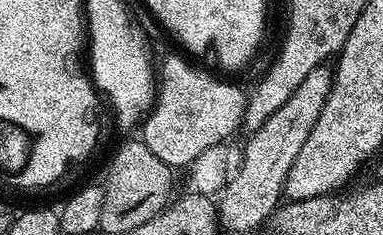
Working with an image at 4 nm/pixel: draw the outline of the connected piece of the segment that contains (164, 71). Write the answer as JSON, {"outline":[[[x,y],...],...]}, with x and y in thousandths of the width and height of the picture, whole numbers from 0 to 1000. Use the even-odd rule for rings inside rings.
{"outline":[[[439,238],[428,277],[413,289],[413,387],[405,396],[405,430],[373,515],[376,566],[371,591],[423,689],[433,689],[452,719],[478,719],[499,698],[501,681],[517,677],[533,643],[559,626],[564,613],[582,613],[603,600],[601,587],[616,557],[629,557],[637,523],[637,451],[642,438],[640,379],[621,362],[603,357],[595,340],[561,340],[543,306],[488,272],[470,238]]]}

